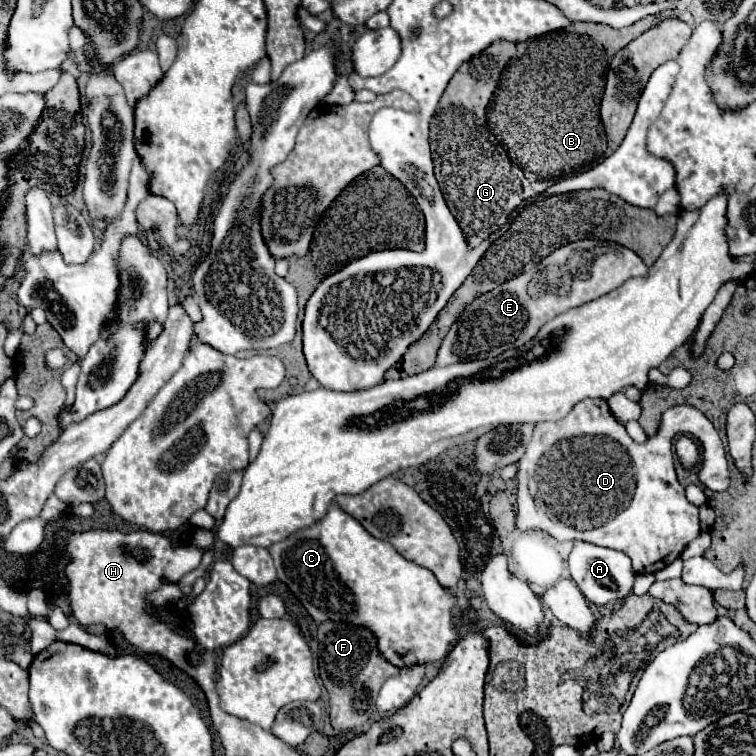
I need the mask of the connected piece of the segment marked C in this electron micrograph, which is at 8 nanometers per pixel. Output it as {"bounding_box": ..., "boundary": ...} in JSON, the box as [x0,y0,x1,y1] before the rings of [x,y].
{"bounding_box":[267,501,461,667],"boundary":[[[335,501],[329,505],[327,515],[321,521],[309,529],[299,529],[287,535],[283,541],[267,547],[267,551],[273,557],[279,579],[295,593],[317,623],[333,619],[369,627],[379,639],[379,651],[397,667],[439,661],[461,637],[457,621],[453,621],[455,595],[449,589],[443,589],[429,569],[407,561],[389,543],[367,533],[365,527],[347,515]]]}

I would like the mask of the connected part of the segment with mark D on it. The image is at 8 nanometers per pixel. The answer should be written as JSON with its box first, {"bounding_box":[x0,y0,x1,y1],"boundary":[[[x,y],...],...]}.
{"bounding_box":[517,399,729,573],"boundary":[[[603,399],[579,401],[561,421],[545,421],[535,425],[531,443],[517,463],[517,527],[523,531],[545,531],[557,541],[587,541],[601,547],[611,547],[627,553],[633,559],[635,573],[657,573],[673,563],[681,551],[693,541],[699,529],[699,509],[685,497],[685,489],[677,481],[673,467],[673,437],[691,435],[701,443],[702,454],[698,477],[707,483],[729,485],[725,447],[713,423],[695,407],[677,405],[663,413],[661,425],[645,443],[635,443],[625,427],[611,415]]]}

